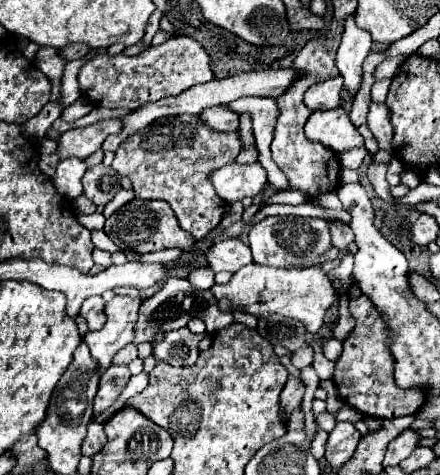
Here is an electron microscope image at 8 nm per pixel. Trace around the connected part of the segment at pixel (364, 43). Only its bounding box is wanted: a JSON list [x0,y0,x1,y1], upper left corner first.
[337,15,371,97]

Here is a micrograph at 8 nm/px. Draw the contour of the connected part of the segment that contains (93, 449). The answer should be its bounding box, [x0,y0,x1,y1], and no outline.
[81,421,107,457]

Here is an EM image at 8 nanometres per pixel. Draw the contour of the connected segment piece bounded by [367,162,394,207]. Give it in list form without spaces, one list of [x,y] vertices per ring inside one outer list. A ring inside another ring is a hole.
[[[371,162],[367,171],[367,176],[378,197],[389,207],[394,207],[394,202],[389,191],[390,185],[386,181],[387,170],[388,164],[375,165]],[[387,197],[391,197],[391,205],[387,203]]]

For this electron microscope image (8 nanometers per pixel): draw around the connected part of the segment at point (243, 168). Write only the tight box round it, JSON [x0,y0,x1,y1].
[211,161,267,203]

